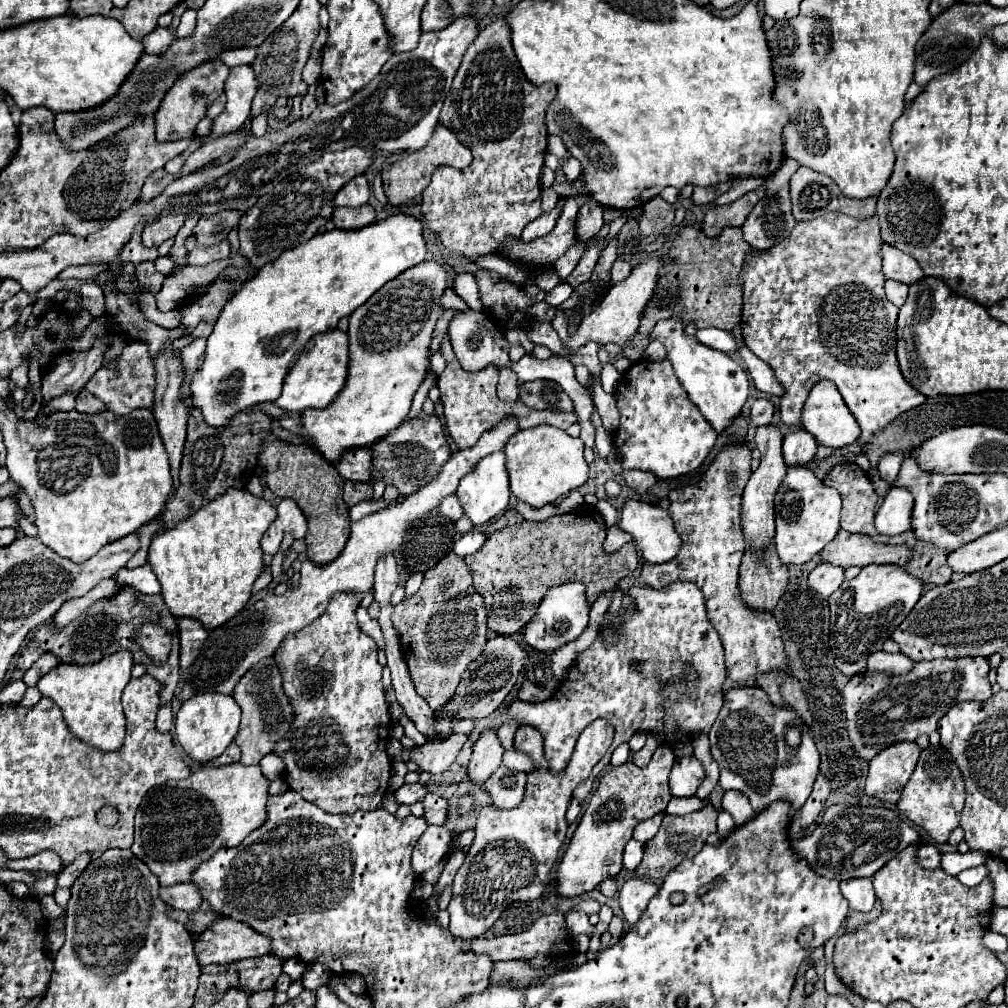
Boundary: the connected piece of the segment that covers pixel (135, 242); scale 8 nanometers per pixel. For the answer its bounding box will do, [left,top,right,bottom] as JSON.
[120,224,158,265]

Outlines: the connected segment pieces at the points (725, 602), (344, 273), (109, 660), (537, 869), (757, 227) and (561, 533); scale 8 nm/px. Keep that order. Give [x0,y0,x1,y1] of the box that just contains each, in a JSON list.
[[640,438,786,686],[194,212,426,426],[36,650,132,752],[448,720,612,938],[742,158,800,250],[464,506,638,636]]

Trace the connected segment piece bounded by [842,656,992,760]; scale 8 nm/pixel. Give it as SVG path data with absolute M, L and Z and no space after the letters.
M964 658L964 660L930 660L916 662L914 670L904 676L878 676L878 674L856 674L848 680L842 690L848 734L854 744L854 752L862 760L872 760L880 750L896 742L914 742L922 734L936 730L936 722L952 704L962 700L986 702L990 692L988 682L988 660L986 658Z

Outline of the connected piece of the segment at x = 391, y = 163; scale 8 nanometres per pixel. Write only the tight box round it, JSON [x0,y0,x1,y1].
[382,124,472,206]

